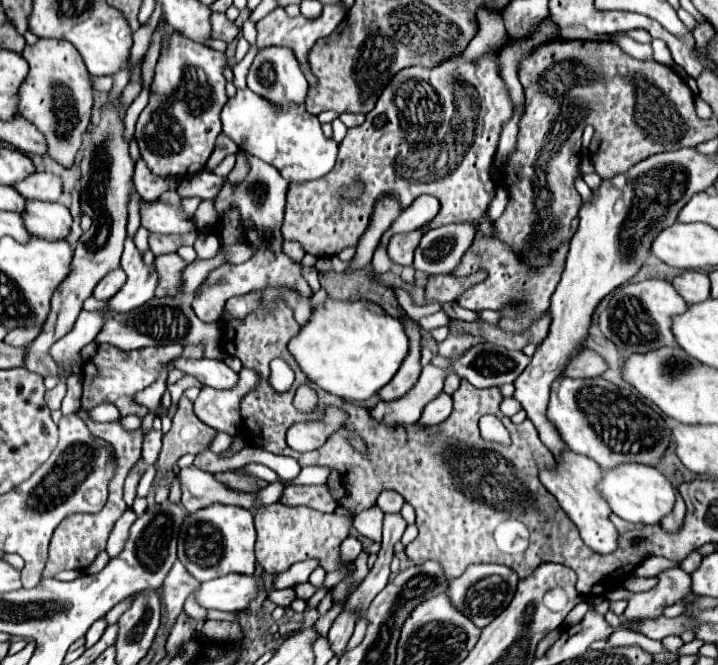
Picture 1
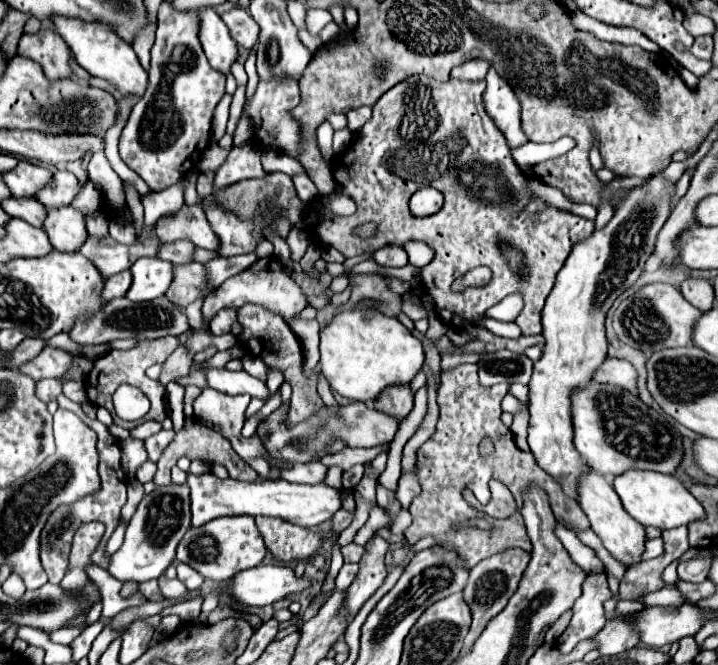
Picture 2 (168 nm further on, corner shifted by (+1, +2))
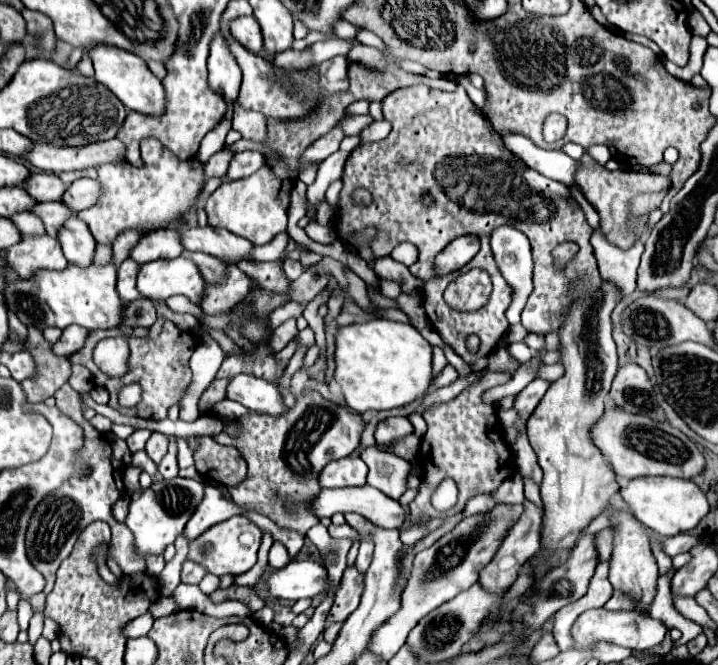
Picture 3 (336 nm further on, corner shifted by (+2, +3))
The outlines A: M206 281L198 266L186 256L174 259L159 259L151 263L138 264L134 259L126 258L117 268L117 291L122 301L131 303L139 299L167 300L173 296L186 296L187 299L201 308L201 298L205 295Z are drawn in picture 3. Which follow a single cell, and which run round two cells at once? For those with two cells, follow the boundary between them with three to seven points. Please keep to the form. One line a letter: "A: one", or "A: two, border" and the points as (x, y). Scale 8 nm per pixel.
A: two, border (142, 265), (136, 278), (136, 287), (143, 297)

